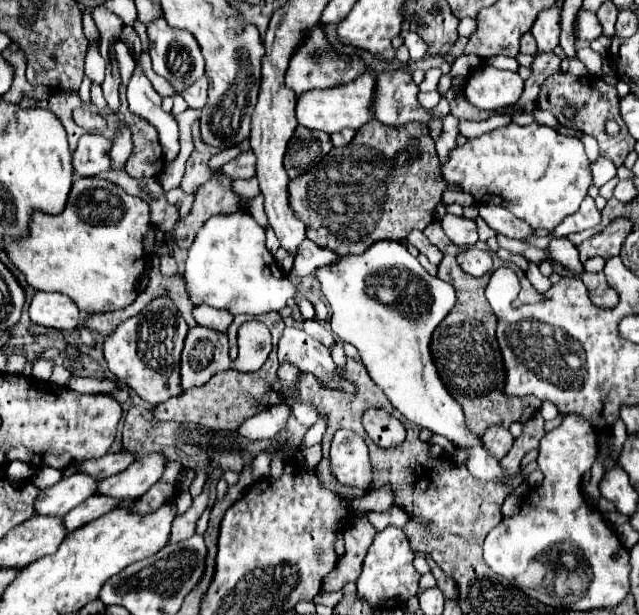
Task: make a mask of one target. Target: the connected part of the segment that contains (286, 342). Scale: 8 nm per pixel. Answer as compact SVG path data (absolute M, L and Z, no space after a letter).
M285 329L283 337L279 339L279 363L289 363L299 371L315 373L323 383L331 387L341 387L349 393L355 393L355 387L347 381L341 381L335 373L335 363L331 359L329 349L313 337L307 337L299 329Z

